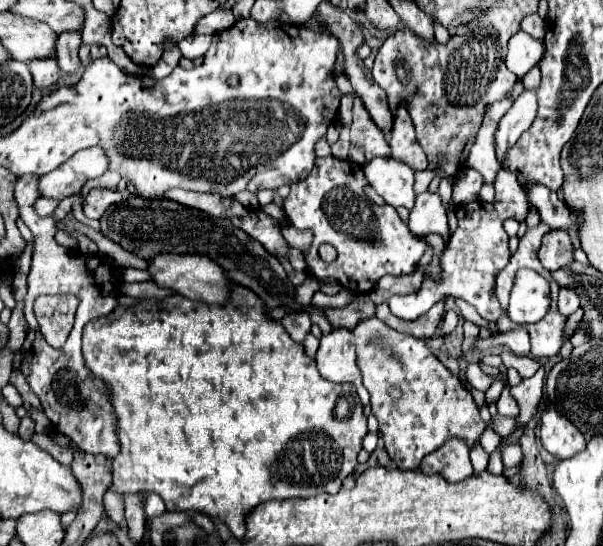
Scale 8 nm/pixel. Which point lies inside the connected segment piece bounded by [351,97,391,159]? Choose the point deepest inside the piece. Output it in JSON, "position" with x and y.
{"position":[366,135]}

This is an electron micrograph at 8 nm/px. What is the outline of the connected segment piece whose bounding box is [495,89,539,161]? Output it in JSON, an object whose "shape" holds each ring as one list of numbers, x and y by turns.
{"shape":[[525,89,505,113,495,133,495,151,499,161,503,161,507,147,511,147,511,143,515,143,519,135,531,127,537,117,537,107,537,89]]}

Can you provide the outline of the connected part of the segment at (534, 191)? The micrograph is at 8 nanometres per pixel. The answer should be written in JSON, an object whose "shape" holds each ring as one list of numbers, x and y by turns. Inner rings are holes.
{"shape":[[543,185,525,187,527,203,539,213,541,221,551,229,571,229,579,227,579,213,571,211,555,191,547,191]]}

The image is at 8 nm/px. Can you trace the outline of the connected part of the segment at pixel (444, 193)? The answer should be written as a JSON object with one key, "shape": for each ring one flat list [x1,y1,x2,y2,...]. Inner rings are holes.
{"shape":[[444,177,441,179,438,192,441,196,443,205,449,209,449,202,452,196,452,182,449,178]]}

